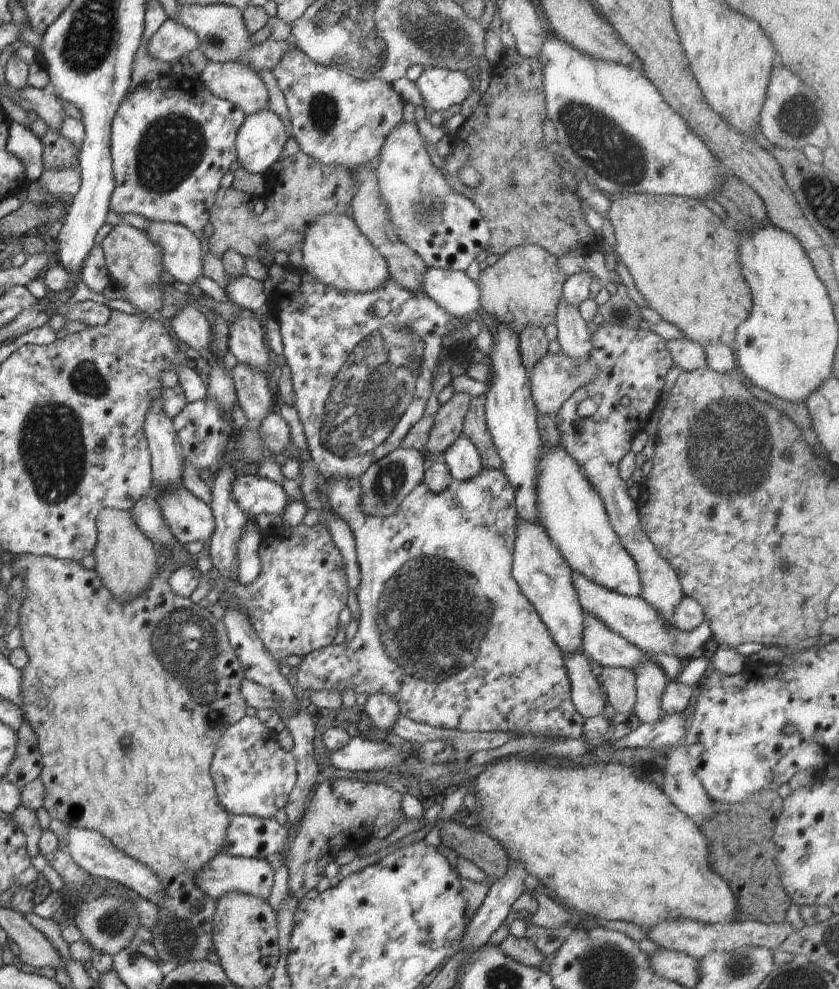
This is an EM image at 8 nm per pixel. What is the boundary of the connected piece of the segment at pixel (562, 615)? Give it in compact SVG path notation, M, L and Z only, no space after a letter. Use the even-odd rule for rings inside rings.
M518 516L515 524L515 541L513 542L512 578L518 583L522 594L534 605L542 622L548 627L554 642L563 654L581 650L583 625L583 608L579 603L572 578L572 570L565 562L563 554L554 546L550 537L544 532L540 523L533 523Z

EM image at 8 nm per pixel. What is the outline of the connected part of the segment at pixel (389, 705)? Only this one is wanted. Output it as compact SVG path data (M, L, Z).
M386 693L368 695L364 710L382 736L392 739L392 725L401 716L401 710L394 698Z

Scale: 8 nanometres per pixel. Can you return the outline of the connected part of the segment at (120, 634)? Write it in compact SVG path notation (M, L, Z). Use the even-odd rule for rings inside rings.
M3 549L2 562L12 568L15 576L24 582L27 596L22 599L19 608L21 647L29 658L29 663L21 669L22 680L20 694L24 696L21 706L23 720L36 734L41 754L42 770L39 778L45 786L43 807L52 819L62 820L70 827L95 830L105 836L116 848L139 860L156 874L165 890L165 906L158 907L159 921L152 933L152 945L162 962L183 965L186 961L202 961L213 950L212 921L215 913L215 901L195 886L193 874L211 858L223 852L224 837L229 823L229 814L221 805L214 781L210 774L210 763L215 746L224 731L249 714L246 701L242 698L240 687L244 676L243 666L230 646L222 620L217 620L212 612L182 598L169 587L165 569L158 568L158 575L152 577L145 591L127 601L119 601L104 586L94 569L82 567L80 562L57 559L46 555L11 553Z

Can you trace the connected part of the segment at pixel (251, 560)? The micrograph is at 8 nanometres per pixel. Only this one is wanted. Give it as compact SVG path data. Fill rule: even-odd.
M247 522L243 526L236 547L237 582L240 585L251 585L259 577L261 564L257 550L261 537L262 533L256 522Z

